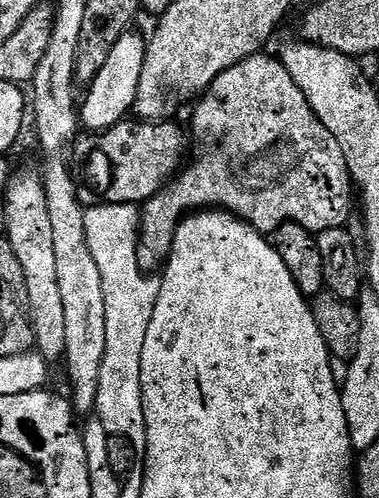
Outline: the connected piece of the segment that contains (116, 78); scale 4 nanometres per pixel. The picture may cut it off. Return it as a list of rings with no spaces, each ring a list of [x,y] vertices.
[[[129,30],[122,34],[107,61],[99,70],[91,83],[87,85],[88,93],[83,93],[82,103],[79,105],[80,123],[89,133],[99,134],[110,130],[115,124],[129,119],[135,109],[138,98],[138,82],[142,78],[142,66],[146,62],[148,40],[140,37],[136,30]]]

